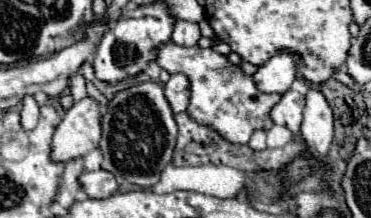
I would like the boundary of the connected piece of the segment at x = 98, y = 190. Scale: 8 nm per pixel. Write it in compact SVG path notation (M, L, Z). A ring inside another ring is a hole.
M98 169L98 171L86 171L80 175L80 185L92 199L104 199L118 191L116 177L110 171Z

